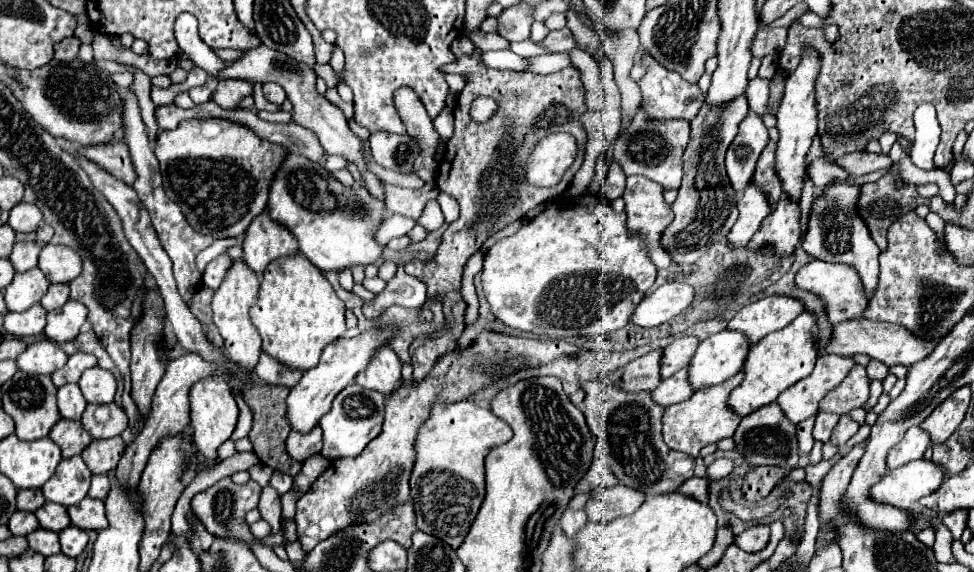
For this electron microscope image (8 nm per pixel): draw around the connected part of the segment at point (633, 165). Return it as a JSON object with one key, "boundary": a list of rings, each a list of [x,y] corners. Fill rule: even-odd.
{"boundary":[[[642,106],[636,108],[634,116],[630,118],[630,124],[626,130],[620,130],[620,136],[614,142],[612,158],[622,164],[626,176],[630,174],[642,174],[664,188],[678,188],[682,178],[682,154],[686,150],[690,136],[690,124],[686,120],[664,120],[664,122],[652,122],[648,114],[642,110]]]}

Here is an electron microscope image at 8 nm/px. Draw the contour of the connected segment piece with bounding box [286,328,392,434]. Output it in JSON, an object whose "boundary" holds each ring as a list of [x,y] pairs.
{"boundary":[[[372,328],[368,332],[362,332],[356,338],[340,338],[336,344],[330,344],[324,350],[324,356],[320,358],[320,364],[316,368],[310,368],[302,374],[300,382],[290,388],[290,394],[286,398],[286,418],[292,430],[298,430],[302,434],[308,434],[320,418],[330,410],[332,400],[340,390],[344,390],[350,382],[354,382],[356,374],[368,366],[368,360],[372,358],[372,352],[376,352],[378,346],[388,344],[392,332],[390,330],[378,330]]]}

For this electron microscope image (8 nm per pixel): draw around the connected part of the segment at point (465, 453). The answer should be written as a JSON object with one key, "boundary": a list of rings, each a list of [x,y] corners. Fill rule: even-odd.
{"boundary":[[[472,400],[438,404],[436,408],[432,408],[430,420],[424,422],[414,442],[416,460],[414,460],[414,468],[410,476],[410,498],[414,502],[418,530],[444,540],[454,550],[460,548],[484,500],[484,458],[494,446],[500,446],[508,442],[510,438],[512,438],[512,430],[508,428],[508,424],[492,416],[488,408],[476,406]]]}

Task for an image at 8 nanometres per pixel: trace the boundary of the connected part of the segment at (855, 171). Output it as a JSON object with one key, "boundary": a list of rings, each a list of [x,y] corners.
{"boundary":[[[854,152],[835,160],[841,168],[846,168],[850,176],[864,176],[882,168],[892,166],[892,160],[886,154],[870,154],[870,152]]]}

